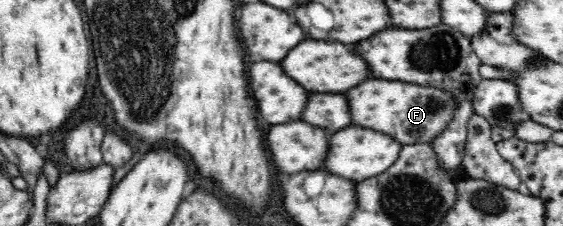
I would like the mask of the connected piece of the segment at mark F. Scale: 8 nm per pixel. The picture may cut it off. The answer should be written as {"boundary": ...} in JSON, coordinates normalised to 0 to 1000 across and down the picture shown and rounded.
{"boundary":[[[648,354],[634,389],[623,389],[613,425],[620,425],[623,478],[623,549],[663,566],[670,584],[684,584],[691,606],[712,633],[758,633],[773,593],[794,566],[812,438],[790,394],[757,385],[691,354]]]}

